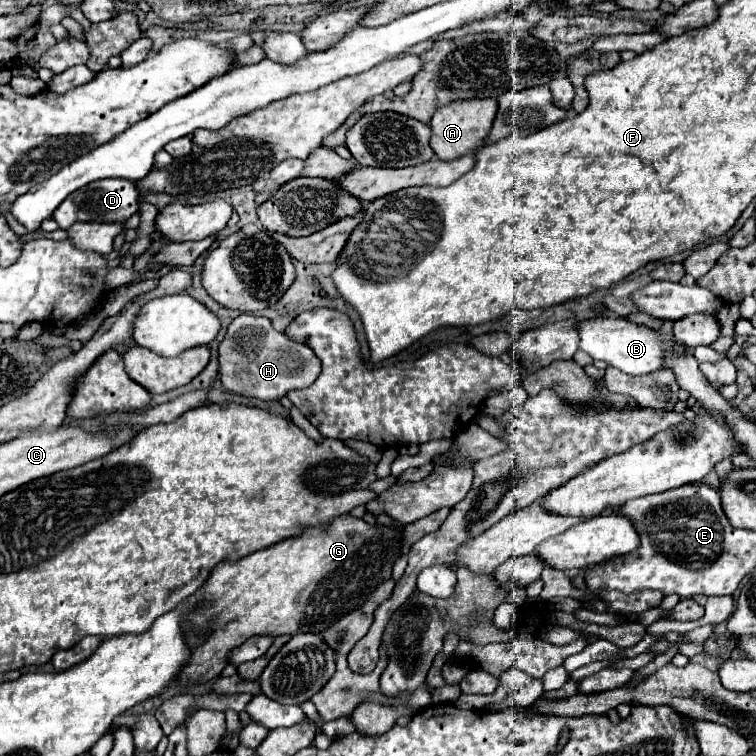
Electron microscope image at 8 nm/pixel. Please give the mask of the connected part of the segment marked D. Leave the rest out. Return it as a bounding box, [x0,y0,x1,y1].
[52,178,138,228]

